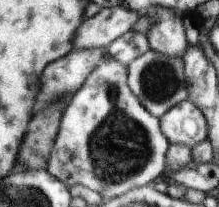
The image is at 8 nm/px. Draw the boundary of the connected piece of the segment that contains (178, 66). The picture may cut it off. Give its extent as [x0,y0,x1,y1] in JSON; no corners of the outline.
[128,49,188,119]

